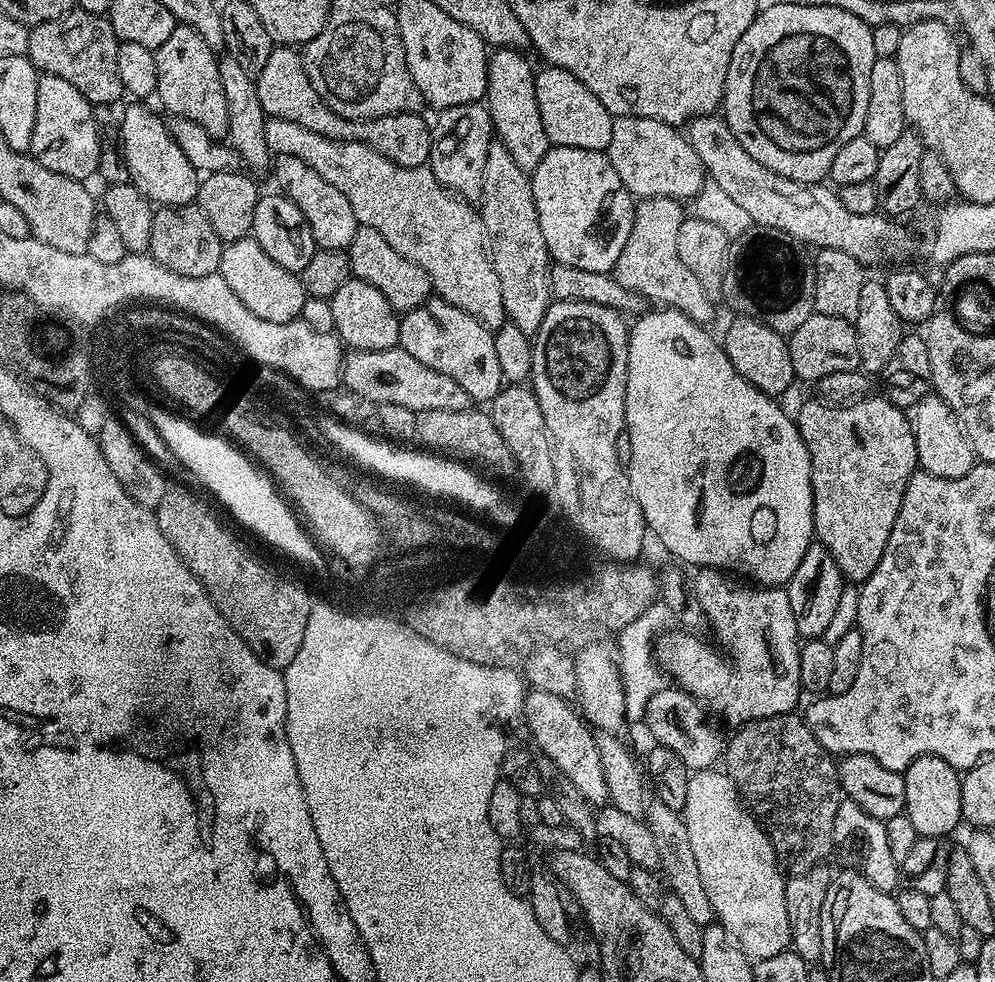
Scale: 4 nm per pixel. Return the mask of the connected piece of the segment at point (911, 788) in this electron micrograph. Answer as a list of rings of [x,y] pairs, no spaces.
[[[923,756],[910,762],[902,775],[906,786],[903,813],[908,816],[918,836],[948,838],[959,826],[960,815],[966,812],[962,804],[961,773],[941,756]]]

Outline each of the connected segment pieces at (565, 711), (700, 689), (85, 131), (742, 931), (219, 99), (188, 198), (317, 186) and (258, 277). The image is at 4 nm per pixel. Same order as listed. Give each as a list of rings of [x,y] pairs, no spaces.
[[[532,688],[524,697],[522,720],[528,723],[528,732],[540,747],[539,755],[550,760],[570,778],[576,788],[576,796],[585,804],[604,806],[609,803],[606,782],[602,774],[602,758],[598,754],[596,737],[588,721],[569,701],[548,694],[546,690]]]
[[[720,570],[709,571],[707,576],[708,580],[700,580],[697,584],[695,581],[694,596],[703,608],[710,628],[712,624],[713,634],[720,639],[720,644],[728,655],[728,661],[724,661],[722,653],[715,652],[708,644],[703,644],[699,640],[699,635],[689,634],[684,630],[672,633],[669,631],[663,637],[665,640],[661,639],[658,644],[658,664],[665,677],[675,687],[699,700],[713,717],[721,716],[726,723],[732,724],[731,726],[795,713],[796,703],[799,702],[800,696],[802,697],[798,678],[798,658],[802,639],[795,629],[794,615],[790,610],[790,601],[785,589],[780,586],[753,586]]]
[[[41,75],[38,82],[38,114],[34,114],[34,136],[30,154],[46,170],[54,170],[54,174],[66,174],[66,178],[74,178],[81,182],[87,176],[97,175],[96,167],[100,157],[100,130],[98,116],[87,98],[78,94],[66,78]]]
[[[705,770],[691,773],[686,786],[686,806],[682,815],[690,838],[690,850],[694,850],[702,883],[710,898],[710,906],[714,906],[716,911],[715,919],[753,962],[788,950],[792,943],[790,926],[794,920],[786,912],[785,873],[776,862],[772,844],[768,841],[760,821],[741,800],[740,791],[727,772]]]
[[[177,23],[174,34],[170,34],[170,38],[166,38],[166,42],[162,42],[162,46],[158,46],[154,51],[156,65],[158,66],[156,96],[158,100],[164,103],[165,113],[190,118],[194,122],[198,122],[198,126],[202,126],[202,130],[206,130],[206,134],[211,136],[227,137],[228,111],[226,110],[226,94],[222,94],[222,78],[220,77],[218,56],[214,49],[206,46],[202,34],[198,34],[198,30],[194,30],[190,26]]]
[[[132,102],[132,105],[124,112],[124,117],[119,117],[118,127],[120,129],[120,146],[124,154],[124,164],[128,168],[128,178],[140,193],[156,206],[171,206],[173,204],[191,204],[195,201],[198,187],[198,173],[194,166],[178,150],[178,142],[168,133],[167,123],[163,119],[159,120],[150,109],[144,108],[143,103]]]
[[[282,154],[276,156],[274,169],[276,168],[276,180],[280,183],[279,191],[302,210],[302,218],[310,226],[310,234],[314,234],[314,242],[317,248],[329,248],[338,250],[339,248],[348,249],[350,242],[354,242],[354,234],[357,230],[354,210],[350,207],[350,202],[335,186],[330,186],[318,170],[306,166],[302,158],[294,158],[294,154]]]
[[[245,238],[224,244],[219,273],[226,278],[230,290],[234,290],[238,299],[253,314],[258,314],[258,318],[266,318],[266,322],[290,322],[299,317],[306,299],[303,282],[297,273],[278,266],[278,262],[274,262],[256,240]]]

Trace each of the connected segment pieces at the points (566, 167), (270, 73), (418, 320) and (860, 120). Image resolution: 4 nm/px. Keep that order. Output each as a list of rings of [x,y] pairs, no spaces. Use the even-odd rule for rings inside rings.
[[[552,146],[546,158],[542,158],[530,173],[530,179],[534,206],[538,210],[538,226],[542,226],[549,257],[558,264],[578,266],[578,270],[611,273],[626,246],[626,238],[630,238],[636,204],[632,193],[622,186],[622,178],[618,178],[614,166],[610,166],[607,155],[594,150],[578,150],[574,146]]]
[[[292,46],[273,47],[266,66],[255,76],[258,102],[262,102],[265,117],[286,122],[298,122],[322,138],[338,142],[358,142],[374,149],[382,158],[407,168],[423,168],[428,164],[432,149],[432,129],[420,112],[399,112],[393,116],[379,116],[373,120],[351,120],[338,114],[314,90],[304,69],[303,55]]]
[[[429,298],[417,308],[412,308],[400,316],[400,342],[399,347],[406,350],[413,358],[418,358],[422,366],[430,366],[430,370],[438,370],[438,374],[446,374],[466,390],[469,399],[491,402],[500,389],[505,387],[506,381],[502,369],[498,366],[498,357],[494,351],[494,335],[478,318],[466,314],[466,310],[458,310],[450,302],[439,298]]]
[[[780,5],[770,6],[769,9],[759,9],[754,18],[754,22],[750,22],[750,26],[746,26],[746,34],[742,34],[742,38],[738,38],[738,46],[734,46],[734,58],[730,58],[730,70],[726,74],[726,86],[724,87],[724,103],[722,105],[722,119],[730,126],[730,130],[734,134],[734,138],[738,138],[738,142],[742,142],[742,150],[746,150],[746,154],[750,154],[750,158],[762,162],[762,166],[766,166],[766,170],[774,170],[774,174],[782,174],[782,178],[790,178],[794,182],[806,182],[807,184],[819,184],[828,176],[830,165],[834,162],[834,157],[838,155],[838,150],[842,150],[842,146],[846,146],[846,142],[850,142],[850,138],[861,135],[864,131],[864,123],[866,122],[866,102],[870,102],[870,70],[876,61],[874,54],[874,38],[872,37],[872,28],[860,18],[856,18],[854,14],[847,13],[846,10],[840,10],[835,6],[804,6],[804,5]]]

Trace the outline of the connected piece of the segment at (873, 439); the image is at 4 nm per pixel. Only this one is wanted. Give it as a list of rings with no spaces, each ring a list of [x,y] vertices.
[[[869,394],[862,400],[853,400],[843,406],[816,400],[802,405],[800,413],[794,416],[796,428],[810,454],[814,536],[828,548],[845,581],[862,582],[870,578],[874,566],[878,566],[886,550],[890,530],[894,530],[910,478],[918,470],[912,422],[905,409],[894,406],[880,394]]]

